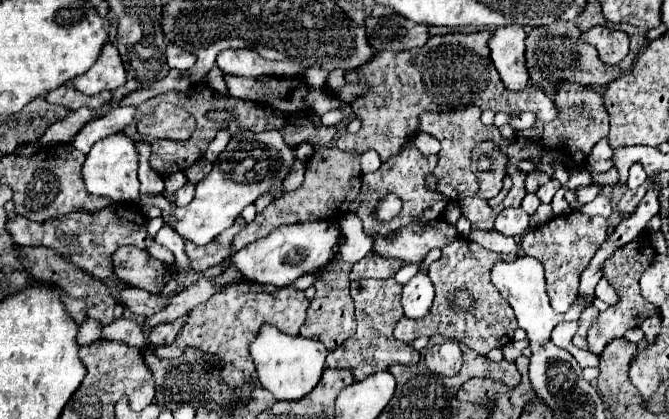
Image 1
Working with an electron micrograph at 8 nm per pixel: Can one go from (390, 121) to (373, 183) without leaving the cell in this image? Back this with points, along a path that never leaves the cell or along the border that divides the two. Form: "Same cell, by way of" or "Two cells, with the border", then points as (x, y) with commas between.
Two cells, with the border (383, 163), (387, 162), (388, 158), (395, 157), (396, 154), (399, 154), (400, 150), (403, 149), (403, 147), (407, 145), (408, 142), (412, 141)

